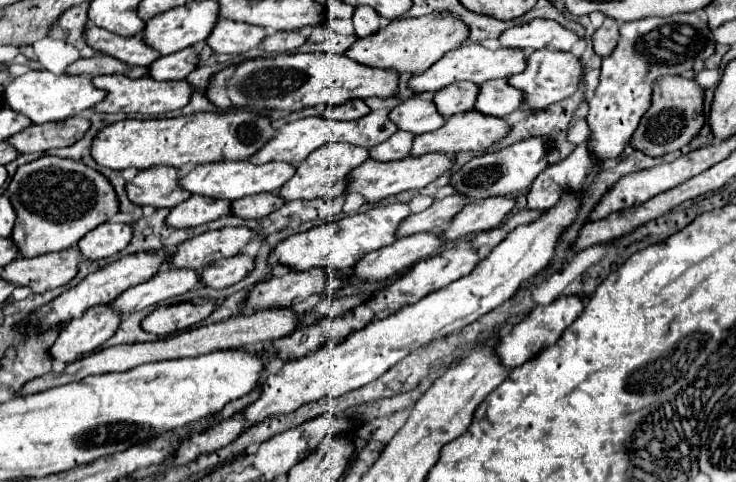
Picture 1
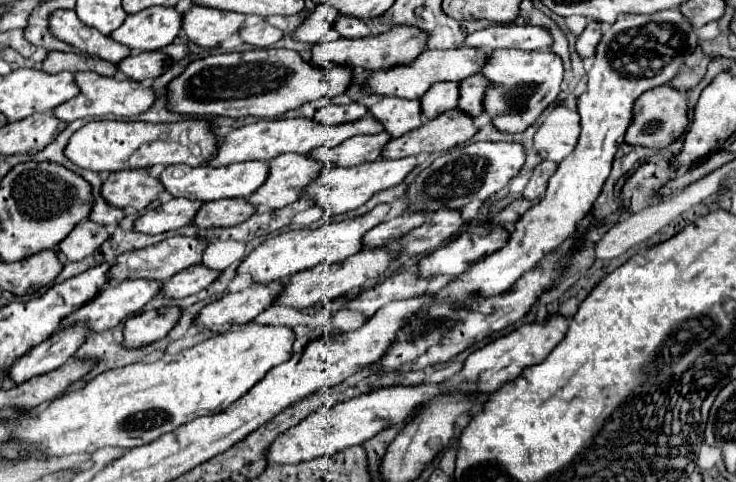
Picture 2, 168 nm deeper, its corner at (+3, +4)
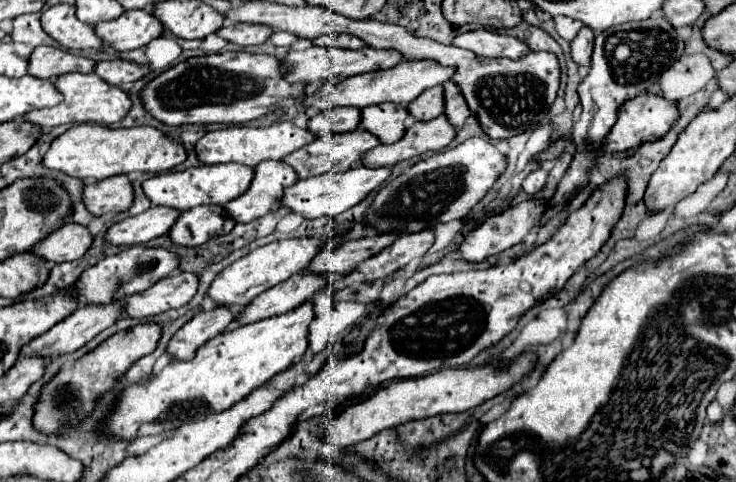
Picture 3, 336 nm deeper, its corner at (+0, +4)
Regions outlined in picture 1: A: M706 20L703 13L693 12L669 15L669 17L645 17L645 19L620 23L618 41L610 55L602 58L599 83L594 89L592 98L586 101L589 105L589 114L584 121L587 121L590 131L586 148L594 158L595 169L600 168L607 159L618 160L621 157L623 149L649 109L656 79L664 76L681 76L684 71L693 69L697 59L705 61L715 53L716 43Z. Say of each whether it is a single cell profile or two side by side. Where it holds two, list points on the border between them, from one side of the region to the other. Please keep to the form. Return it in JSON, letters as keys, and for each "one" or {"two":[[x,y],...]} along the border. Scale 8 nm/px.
{"A":"one"}

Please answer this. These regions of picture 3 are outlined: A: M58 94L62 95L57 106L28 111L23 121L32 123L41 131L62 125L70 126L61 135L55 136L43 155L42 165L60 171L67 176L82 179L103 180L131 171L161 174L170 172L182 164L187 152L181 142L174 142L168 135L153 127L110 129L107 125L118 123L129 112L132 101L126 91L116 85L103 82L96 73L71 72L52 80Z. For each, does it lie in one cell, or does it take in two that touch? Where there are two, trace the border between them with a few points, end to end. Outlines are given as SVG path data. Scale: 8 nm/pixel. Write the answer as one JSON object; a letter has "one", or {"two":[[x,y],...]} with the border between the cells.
{"A":{"two":[[70,126],[75,123],[85,122],[106,126]]}}

